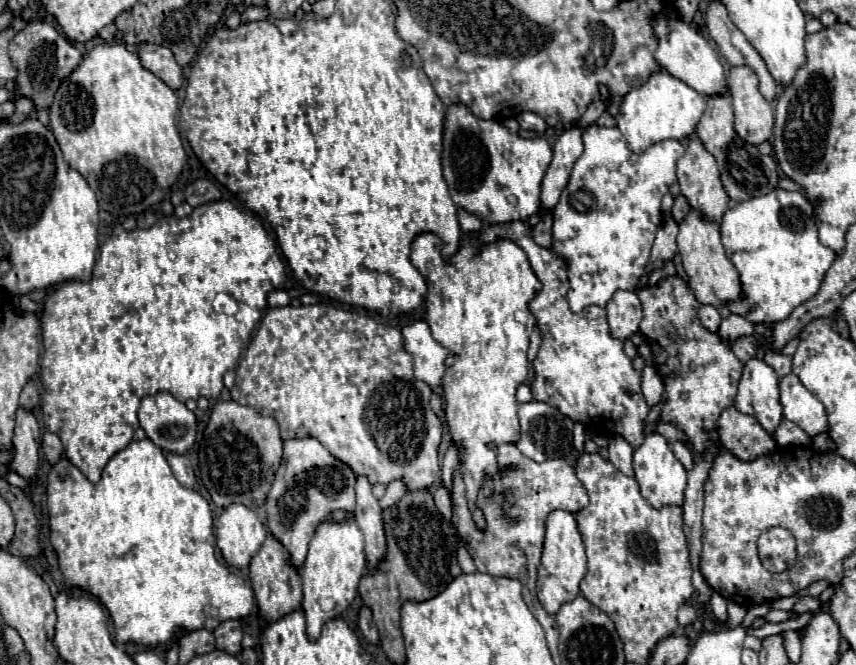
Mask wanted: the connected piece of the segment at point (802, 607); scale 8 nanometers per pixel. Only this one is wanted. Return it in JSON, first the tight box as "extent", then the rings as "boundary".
{"extent":[794,596,820,614],"boundary":[[[804,596],[804,598],[800,598],[796,604],[794,604],[794,612],[798,612],[798,614],[802,614],[802,612],[814,612],[816,608],[820,608],[820,602],[818,602],[818,598],[808,598],[808,596]]]}

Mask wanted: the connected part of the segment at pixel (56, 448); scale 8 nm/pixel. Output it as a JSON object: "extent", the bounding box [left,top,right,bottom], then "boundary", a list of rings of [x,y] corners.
{"extent":[42,432,64,464],"boundary":[[[46,432],[44,438],[42,438],[42,450],[46,454],[46,458],[50,460],[50,464],[54,464],[62,454],[64,454],[64,448],[62,448],[62,442],[56,434],[52,432]]]}

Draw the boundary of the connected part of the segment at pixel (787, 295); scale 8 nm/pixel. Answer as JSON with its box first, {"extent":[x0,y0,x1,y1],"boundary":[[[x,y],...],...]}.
{"extent":[720,188,836,324],"boundary":[[[776,188],[766,196],[738,202],[722,216],[720,234],[742,284],[740,300],[728,302],[726,308],[754,324],[786,320],[796,306],[818,292],[826,270],[836,260],[836,252],[820,244],[812,204],[800,192]]]}

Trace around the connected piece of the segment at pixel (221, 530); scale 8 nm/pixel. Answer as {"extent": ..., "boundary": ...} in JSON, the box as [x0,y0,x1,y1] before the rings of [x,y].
{"extent":[216,504,266,568],"boundary":[[[230,504],[218,518],[216,544],[230,566],[248,568],[250,558],[258,552],[264,538],[266,530],[260,516],[242,504]]]}

